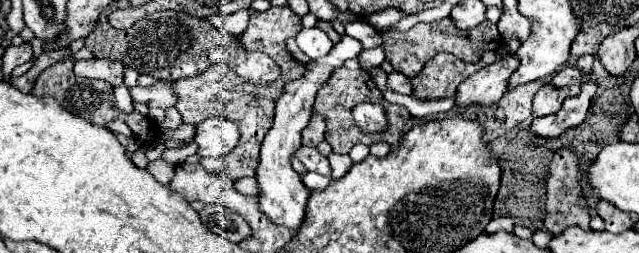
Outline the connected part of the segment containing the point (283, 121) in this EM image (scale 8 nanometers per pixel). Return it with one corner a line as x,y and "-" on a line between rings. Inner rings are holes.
345,35
329,55
311,61
307,65
309,73
297,81
291,81
285,85
285,93
279,97
275,107
275,123
265,135
265,147
261,147
261,161
257,167
257,187
259,187
259,209
277,225
291,227
291,231
297,231
303,217
305,217
305,205
309,199
309,189
303,185
301,175
293,169
291,159
295,151
301,147
301,131
311,119
311,107
313,99
317,95
317,89
327,81
327,77
337,69
337,65
343,65
345,59
357,57
361,53
361,43
349,35
-
297,227
297,229
295,229

